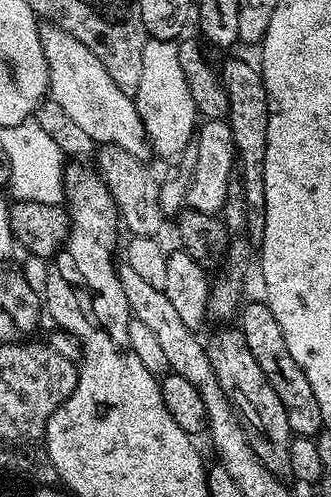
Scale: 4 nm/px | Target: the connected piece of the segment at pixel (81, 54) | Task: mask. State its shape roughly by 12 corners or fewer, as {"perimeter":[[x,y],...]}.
{"perimeter":[[42,24],[48,96],[95,143],[148,158],[136,100],[97,56]]}

